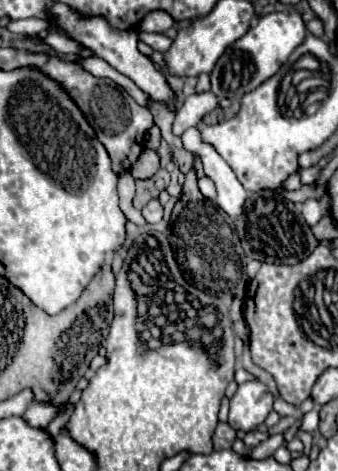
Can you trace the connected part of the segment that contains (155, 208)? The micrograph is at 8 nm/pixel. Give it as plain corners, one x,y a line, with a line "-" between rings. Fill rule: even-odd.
150,200
144,208
142,208
142,216
146,218
148,224
156,224
162,220
162,206
158,200

